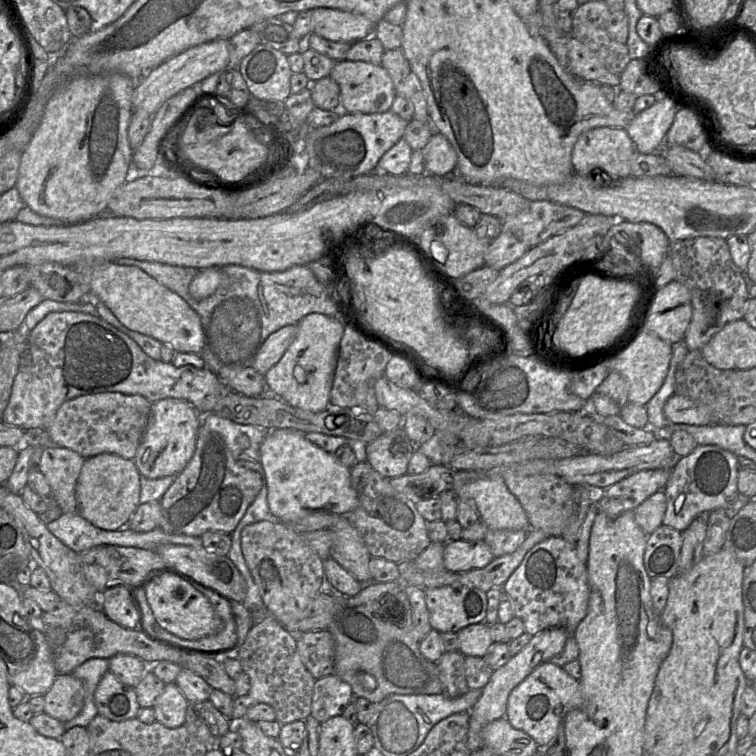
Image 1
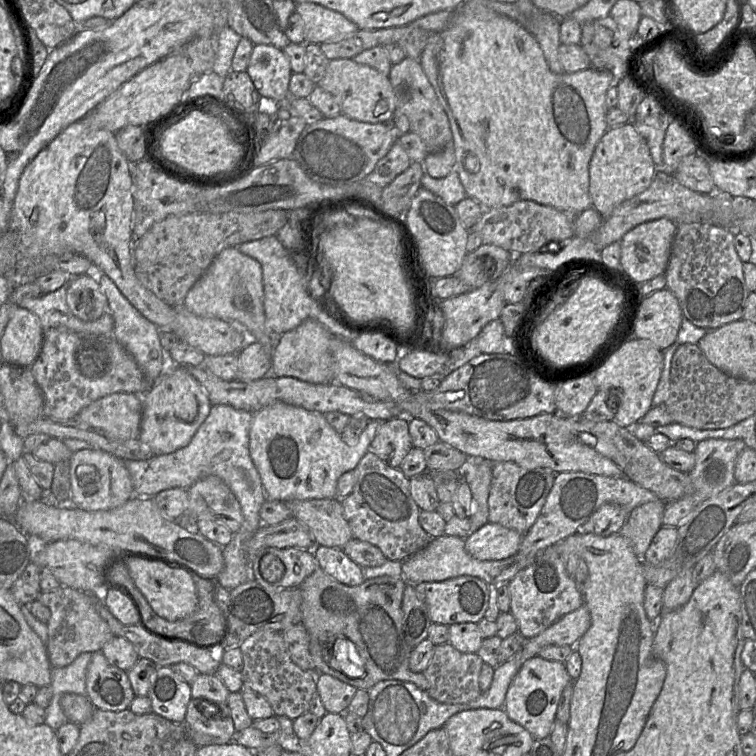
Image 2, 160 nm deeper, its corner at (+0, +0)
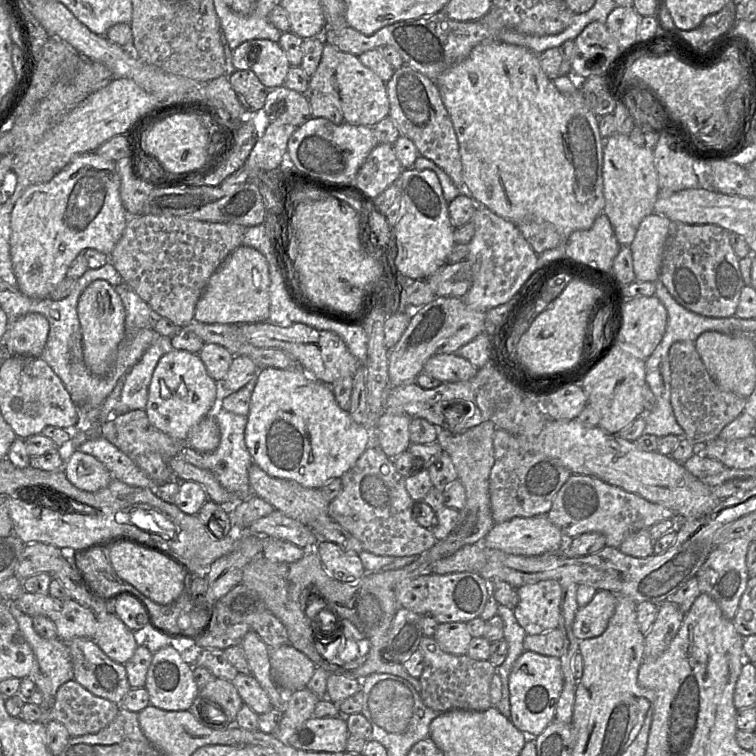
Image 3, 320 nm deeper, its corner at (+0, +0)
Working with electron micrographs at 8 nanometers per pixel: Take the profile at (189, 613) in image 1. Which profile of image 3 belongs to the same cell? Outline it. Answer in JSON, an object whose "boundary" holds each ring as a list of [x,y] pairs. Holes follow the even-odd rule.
{"boundary":[[[110,539],[104,543],[101,550],[109,557],[114,571],[121,579],[131,584],[155,603],[161,605],[170,604],[180,596],[185,587],[184,572],[179,565],[135,542]]]}

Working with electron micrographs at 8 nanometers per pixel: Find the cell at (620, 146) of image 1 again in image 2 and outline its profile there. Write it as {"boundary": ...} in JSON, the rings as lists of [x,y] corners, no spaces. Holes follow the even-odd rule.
{"boundary":[[[632,121],[615,128],[608,128],[598,141],[589,163],[591,207],[596,209],[602,218],[607,218],[616,206],[644,191],[650,185],[657,170],[645,139],[637,132]]]}

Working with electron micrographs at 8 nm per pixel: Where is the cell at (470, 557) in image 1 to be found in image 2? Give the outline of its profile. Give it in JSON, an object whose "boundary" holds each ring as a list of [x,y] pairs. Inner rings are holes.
{"boundary":[[[487,522],[465,538],[465,550],[478,560],[502,560],[518,553],[524,534]]]}

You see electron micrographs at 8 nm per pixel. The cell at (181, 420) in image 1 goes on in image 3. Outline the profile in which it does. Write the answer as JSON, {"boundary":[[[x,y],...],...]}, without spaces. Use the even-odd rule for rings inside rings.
{"boundary":[[[172,349],[160,358],[152,375],[145,411],[149,421],[177,441],[186,442],[191,429],[217,407],[217,382],[208,374],[199,354]]]}

